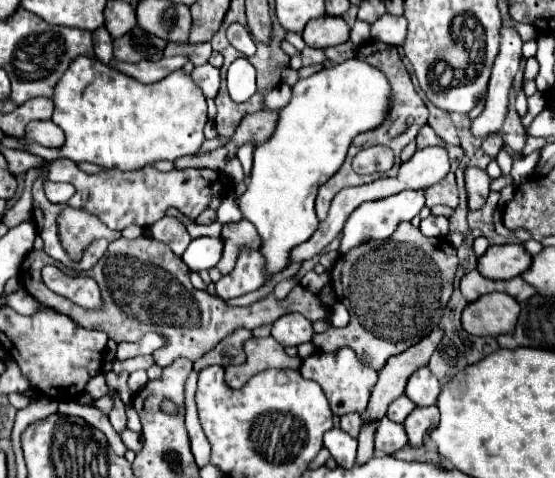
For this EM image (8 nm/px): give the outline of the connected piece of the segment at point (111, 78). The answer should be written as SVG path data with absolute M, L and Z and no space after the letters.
M78 57L56 85L52 101L52 121L64 131L66 143L60 149L44 149L30 143L30 151L42 159L66 157L74 163L88 161L102 169L136 171L158 161L196 155L206 139L206 97L182 69L158 83L144 85L102 61L96 61L94 67L90 57Z

